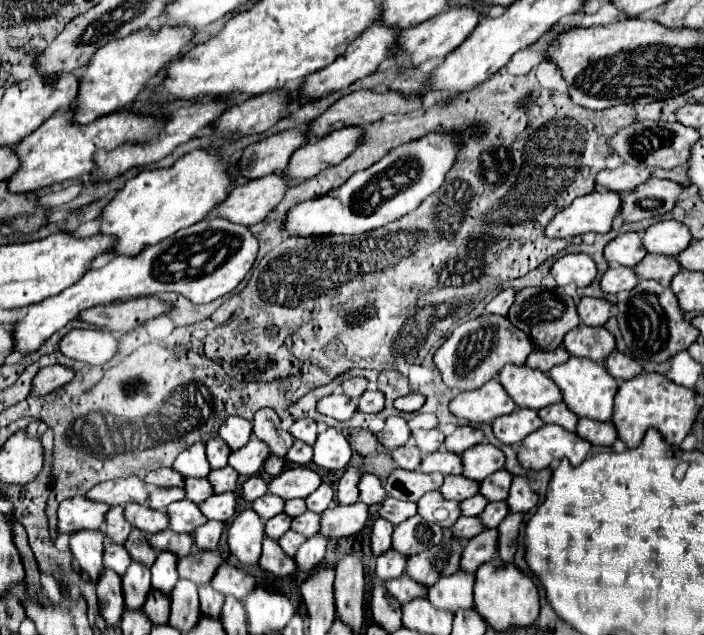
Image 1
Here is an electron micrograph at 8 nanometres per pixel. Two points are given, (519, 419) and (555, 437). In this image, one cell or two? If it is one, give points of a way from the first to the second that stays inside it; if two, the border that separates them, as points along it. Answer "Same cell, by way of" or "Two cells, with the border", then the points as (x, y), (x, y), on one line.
Two cells, with the border (517, 447), (522, 443), (522, 440), (526, 439), (526, 436), (539, 430), (543, 424)

